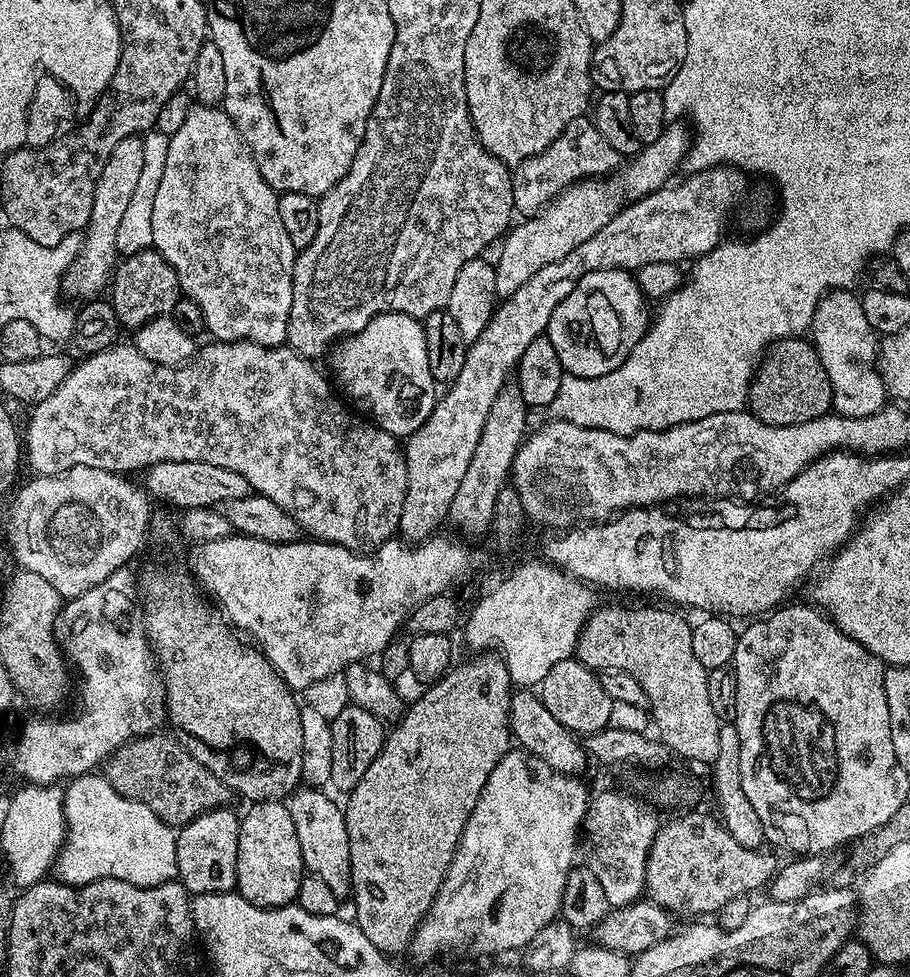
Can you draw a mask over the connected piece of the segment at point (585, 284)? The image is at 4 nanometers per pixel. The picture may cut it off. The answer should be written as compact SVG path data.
M622 268L585 271L568 290L561 300L559 297L555 301L546 329L560 367L567 375L582 378L610 374L648 330L650 312L648 316L644 309L646 297L637 286L633 273Z

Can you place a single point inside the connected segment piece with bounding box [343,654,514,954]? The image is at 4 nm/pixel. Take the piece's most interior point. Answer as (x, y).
(404, 818)

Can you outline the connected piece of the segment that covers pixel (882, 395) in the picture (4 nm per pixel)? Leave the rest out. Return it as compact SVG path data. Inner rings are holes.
M833 290L824 294L814 310L810 340L826 370L826 378L830 380L833 409L841 416L866 418L885 407L886 393L878 367L878 336L872 331L870 322L866 322L866 314L862 314L860 296L854 293L852 290Z

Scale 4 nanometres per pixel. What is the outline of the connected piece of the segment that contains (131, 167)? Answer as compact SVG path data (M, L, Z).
M140 136L124 138L114 146L100 176L95 184L92 212L87 227L84 229L85 237L91 238L90 248L80 247L80 253L63 277L62 292L65 297L84 296L92 298L104 288L104 283L114 276L114 269L118 264L118 248L116 237L120 219L130 203L134 189L144 166L144 139Z

